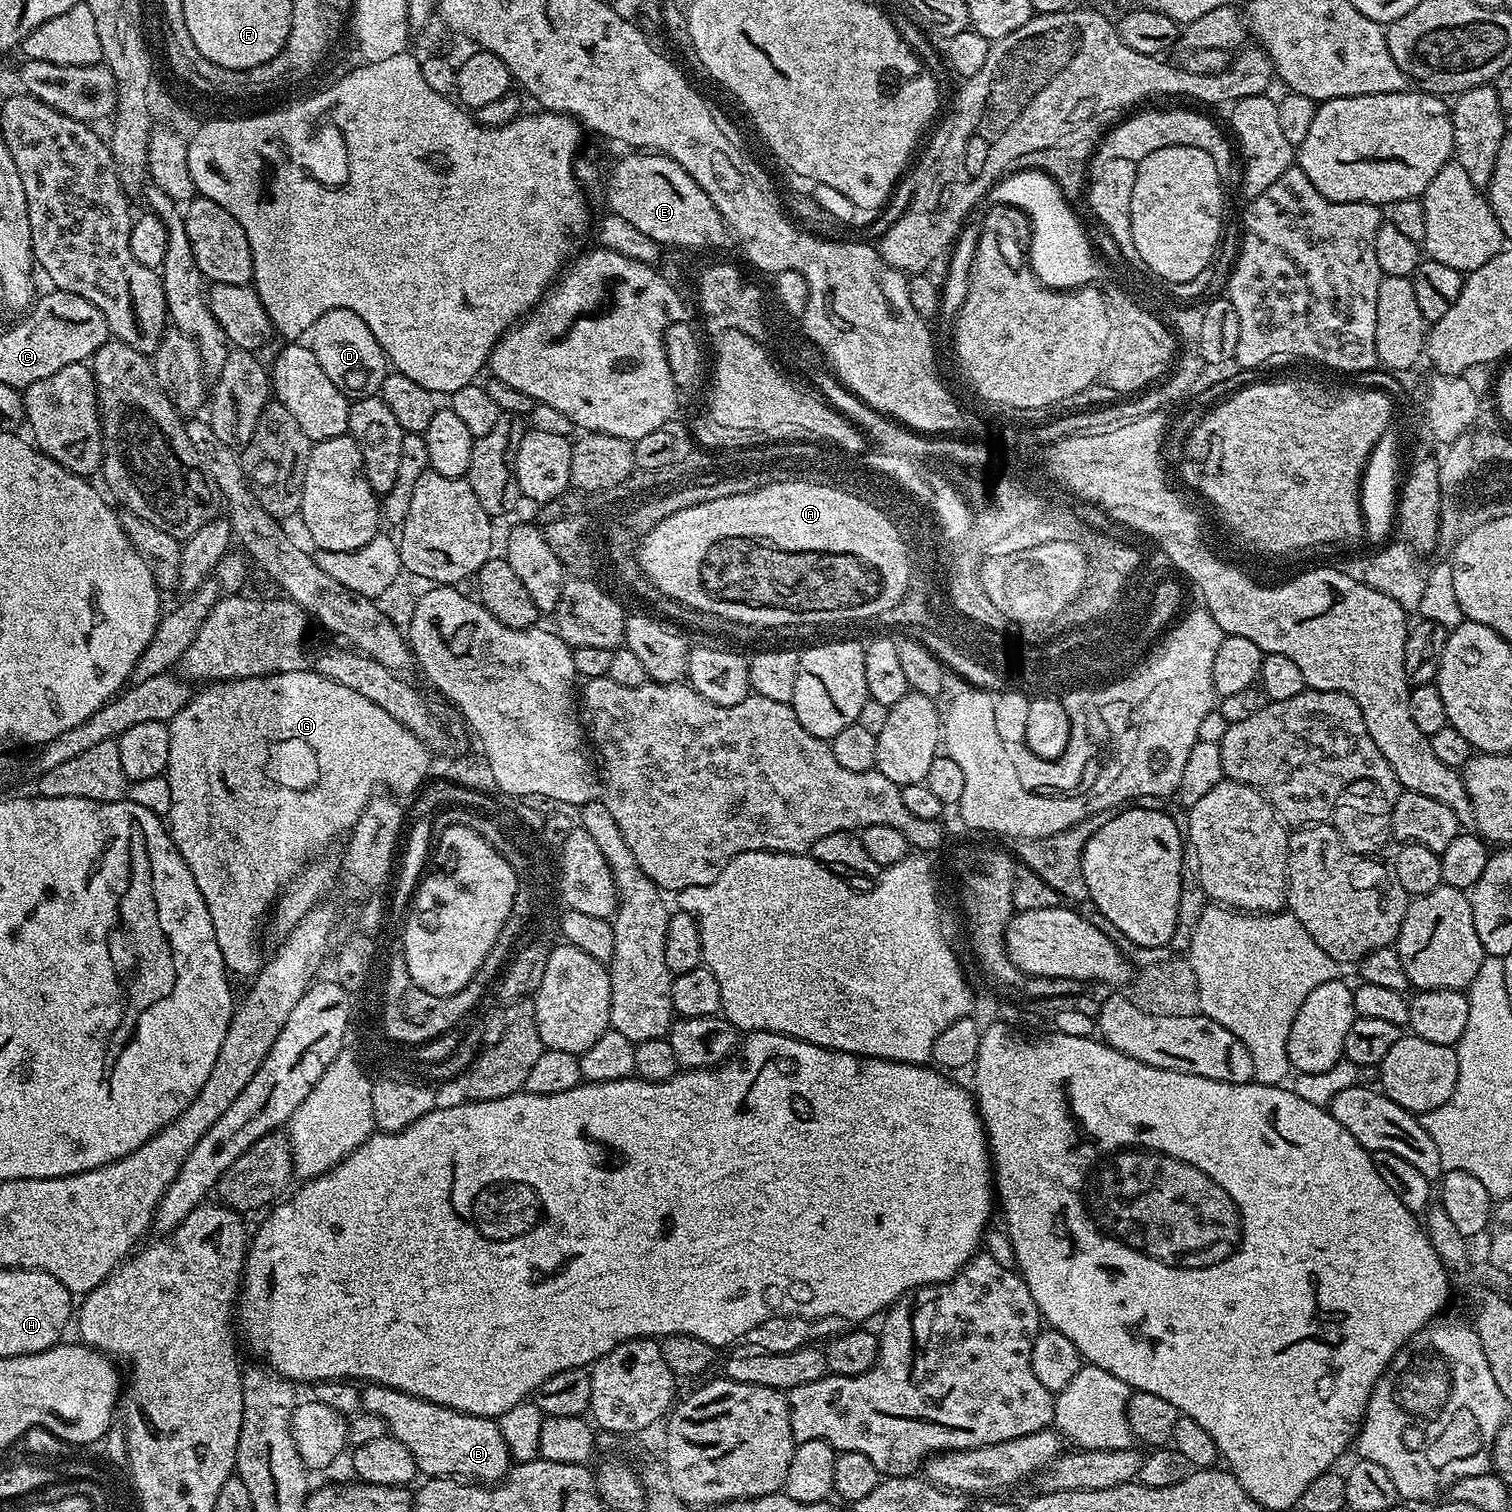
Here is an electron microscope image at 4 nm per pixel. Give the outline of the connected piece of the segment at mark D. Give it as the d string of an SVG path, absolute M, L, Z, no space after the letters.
M335 308L321 314L312 327L310 347L326 378L330 378L330 382L334 382L334 386L352 400L377 395L390 371L388 355L382 350L378 338L370 334L370 326L366 326L354 310Z

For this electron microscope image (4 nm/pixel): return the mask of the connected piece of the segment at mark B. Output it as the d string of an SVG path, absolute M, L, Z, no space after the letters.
M381 1384L367 1385L360 1393L360 1406L363 1411L378 1414L386 1422L388 1435L393 1436L410 1454L414 1454L417 1473L424 1478L459 1478L465 1482L493 1485L504 1479L514 1461L506 1440L502 1438L499 1423L491 1416L475 1416L459 1412L446 1406L438 1406L429 1400L387 1388Z

